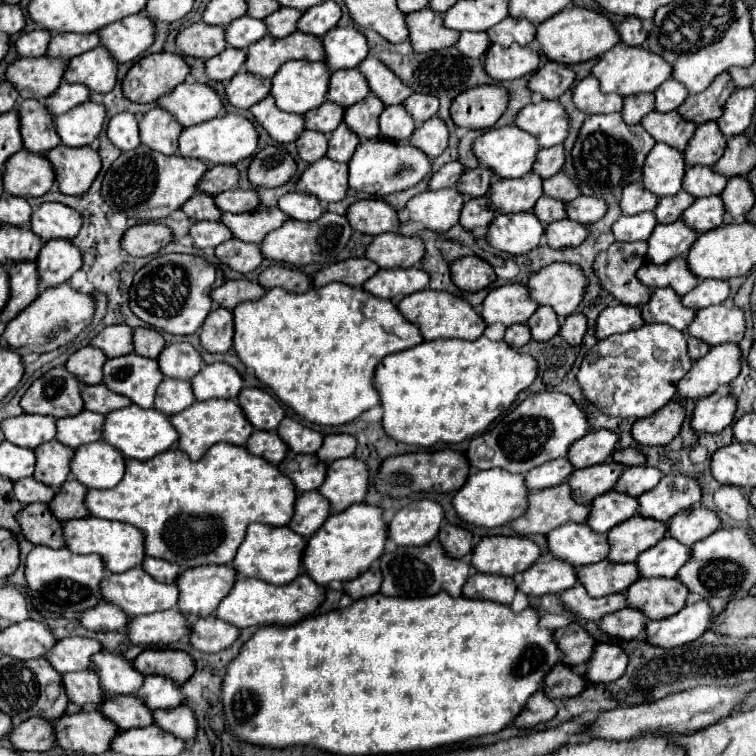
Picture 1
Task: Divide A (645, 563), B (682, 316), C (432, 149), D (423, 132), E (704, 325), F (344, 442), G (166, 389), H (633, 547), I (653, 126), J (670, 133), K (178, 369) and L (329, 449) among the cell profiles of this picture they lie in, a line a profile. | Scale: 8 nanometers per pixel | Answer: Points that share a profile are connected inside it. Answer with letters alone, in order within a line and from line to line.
A
B
C D
E
F L
G
H
I J
K

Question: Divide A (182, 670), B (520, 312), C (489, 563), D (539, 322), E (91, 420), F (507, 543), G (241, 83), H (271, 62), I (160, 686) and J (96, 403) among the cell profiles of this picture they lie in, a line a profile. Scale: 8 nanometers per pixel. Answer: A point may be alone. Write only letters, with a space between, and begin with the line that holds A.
A
B
C F
D
E
G
H
I
J

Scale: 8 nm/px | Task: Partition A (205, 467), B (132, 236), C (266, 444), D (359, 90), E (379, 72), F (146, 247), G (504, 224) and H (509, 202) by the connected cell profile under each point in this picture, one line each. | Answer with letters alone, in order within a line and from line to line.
A
B F
C
D
E
G
H

